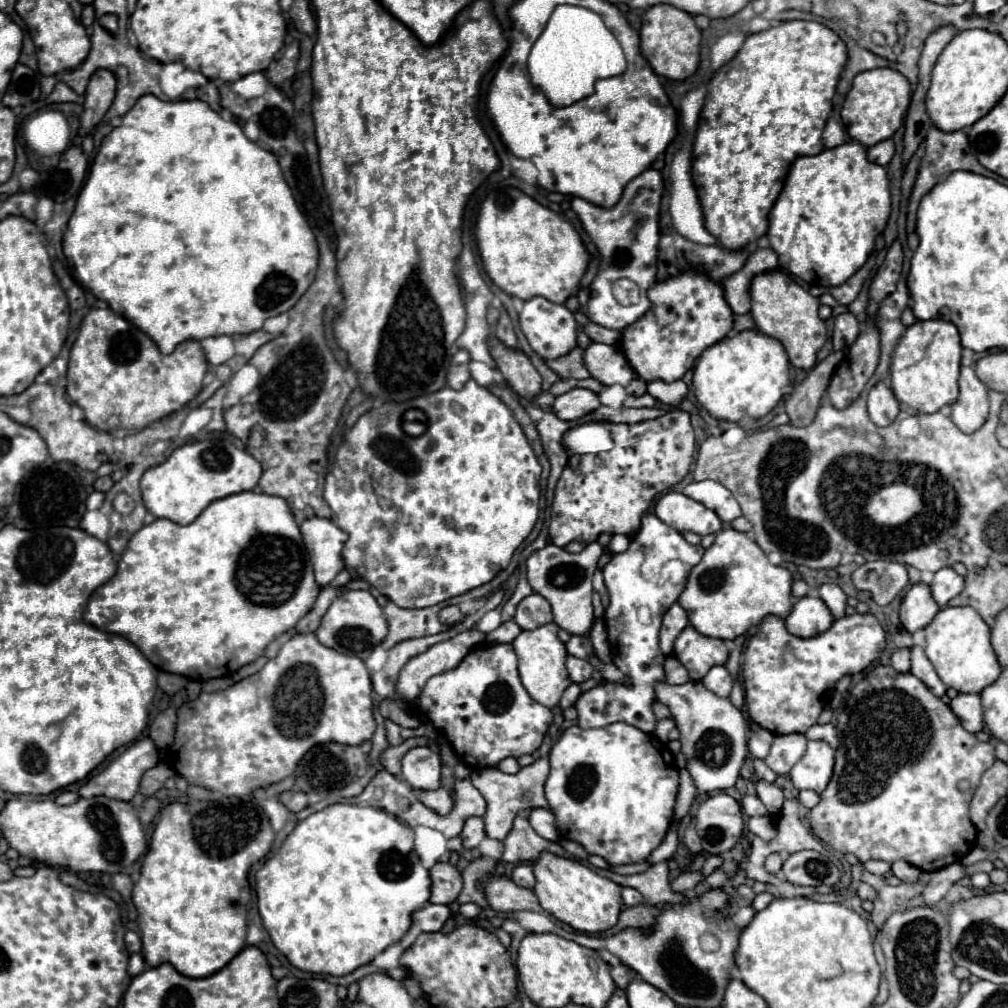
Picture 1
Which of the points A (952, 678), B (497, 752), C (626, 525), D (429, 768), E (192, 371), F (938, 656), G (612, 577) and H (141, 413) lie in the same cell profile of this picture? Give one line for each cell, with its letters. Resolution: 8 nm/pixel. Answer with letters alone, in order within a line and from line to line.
A F
B
C
D
E H
G

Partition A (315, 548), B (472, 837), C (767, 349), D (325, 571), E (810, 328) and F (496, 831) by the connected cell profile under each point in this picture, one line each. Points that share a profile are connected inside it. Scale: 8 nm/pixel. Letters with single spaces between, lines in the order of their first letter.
A D
B
C
E
F

